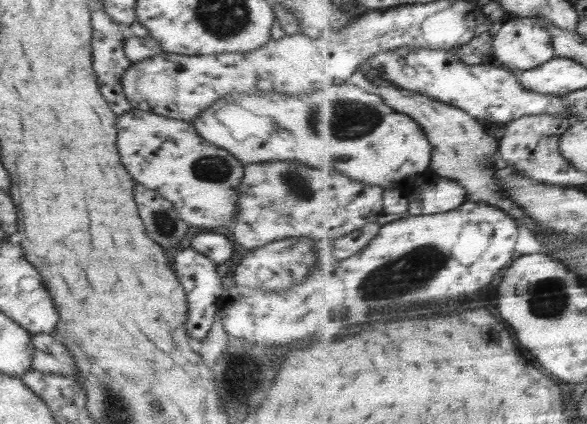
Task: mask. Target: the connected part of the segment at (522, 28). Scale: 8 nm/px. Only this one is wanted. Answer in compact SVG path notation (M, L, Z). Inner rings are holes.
M536 17L512 18L497 29L494 53L516 72L545 65L556 57L553 36Z

